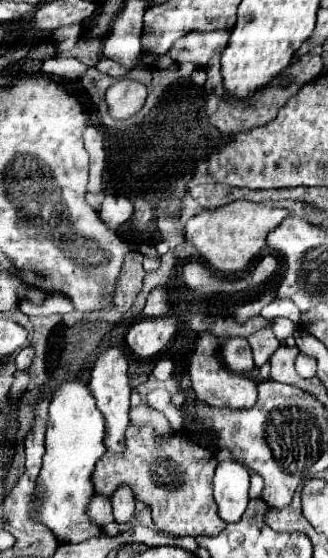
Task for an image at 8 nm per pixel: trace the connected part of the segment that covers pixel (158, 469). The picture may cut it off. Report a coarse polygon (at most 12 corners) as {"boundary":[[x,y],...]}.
{"boundary":[[129,425],[95,493],[131,485],[157,531],[215,537],[215,455],[181,433]]}

